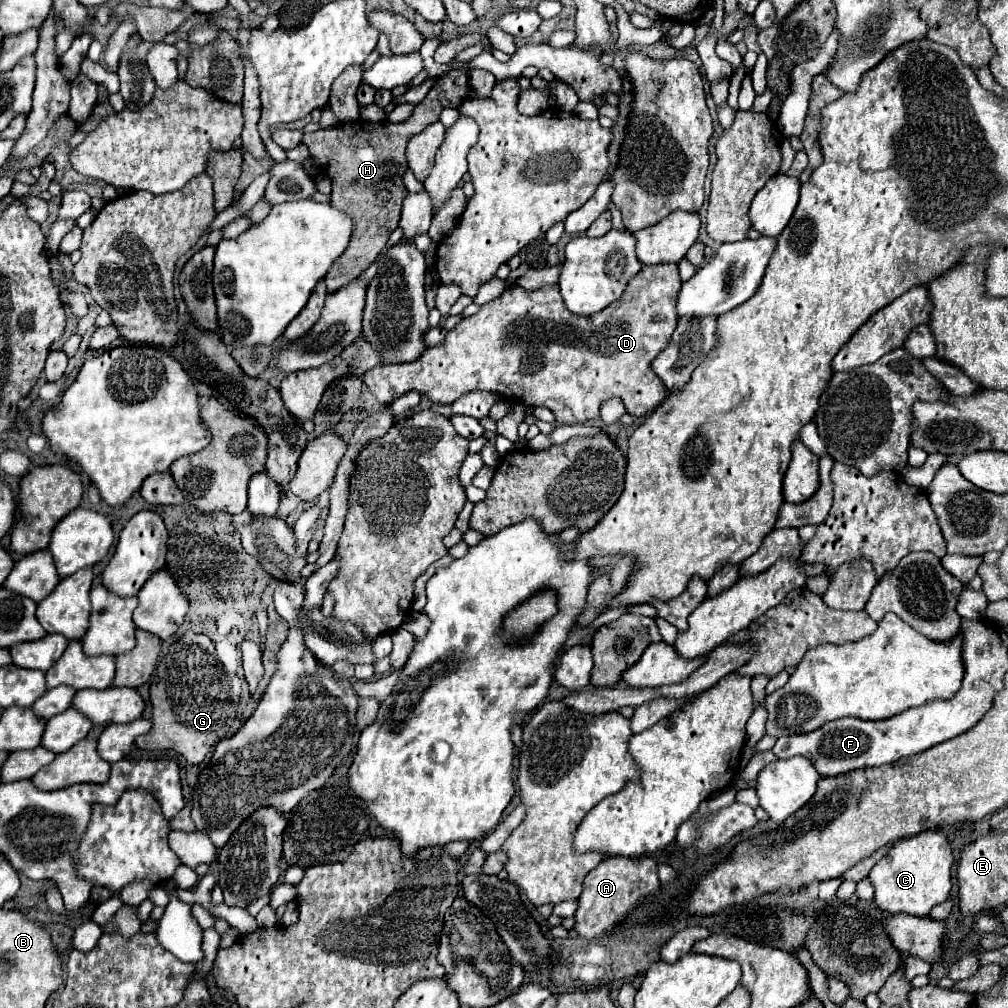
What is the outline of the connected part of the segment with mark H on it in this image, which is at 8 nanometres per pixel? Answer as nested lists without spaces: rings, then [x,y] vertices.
[[[452,70],[430,88],[430,92],[422,102],[414,106],[414,112],[406,122],[370,124],[358,120],[356,124],[338,124],[334,128],[302,136],[302,142],[308,146],[310,156],[316,160],[320,168],[326,170],[326,174],[332,180],[330,204],[346,212],[354,222],[354,232],[346,252],[338,256],[338,260],[334,260],[330,272],[326,274],[330,294],[334,294],[334,290],[346,286],[348,282],[354,282],[384,250],[388,236],[398,226],[406,188],[402,184],[400,170],[392,172],[392,168],[398,162],[406,164],[404,148],[408,138],[422,132],[428,124],[436,122],[440,118],[442,108],[446,106],[456,108],[466,96],[468,96],[468,74],[462,70]]]

